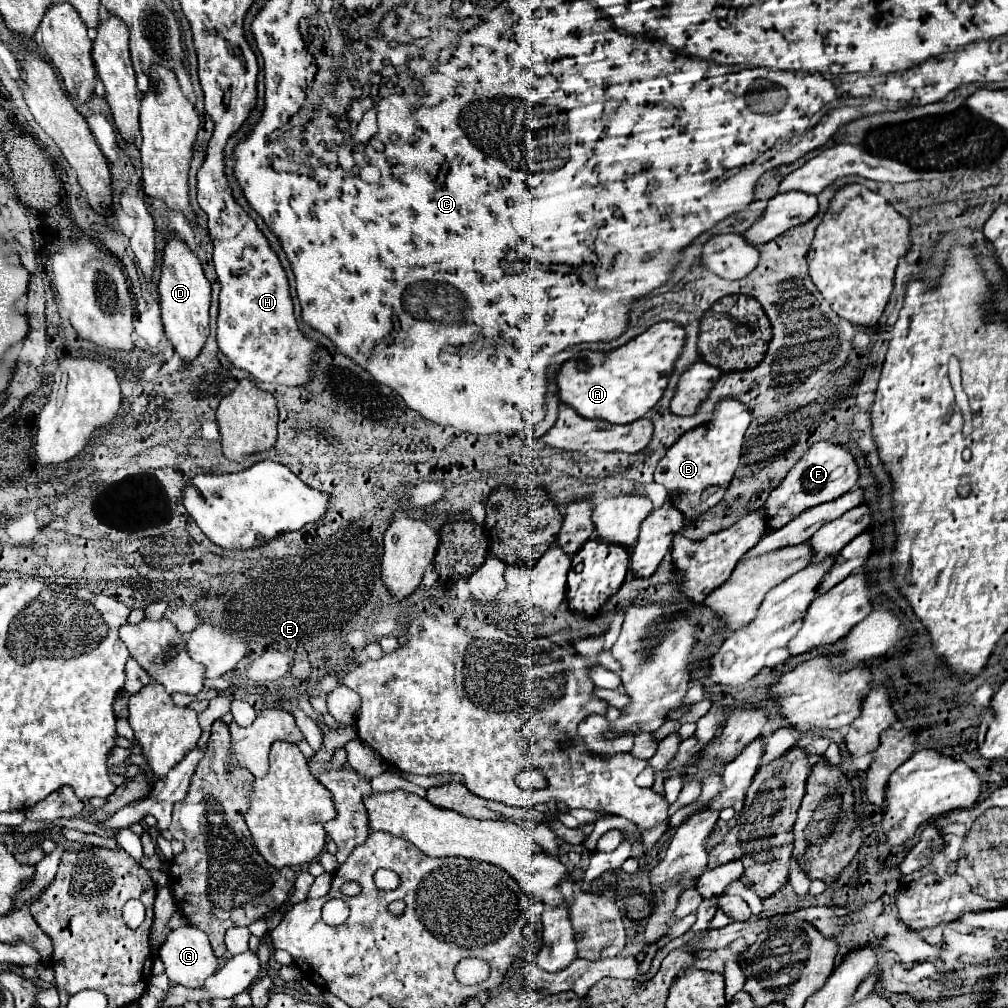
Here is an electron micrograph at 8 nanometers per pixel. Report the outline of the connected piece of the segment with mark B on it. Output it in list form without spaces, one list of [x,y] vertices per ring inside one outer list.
[[[724,398],[716,402],[714,418],[702,426],[696,426],[684,432],[658,462],[654,472],[654,482],[660,482],[668,488],[668,494],[674,496],[674,504],[678,510],[686,514],[686,524],[692,524],[706,510],[716,506],[726,486],[730,484],[734,470],[740,462],[744,432],[752,420],[752,414],[746,404],[738,398]]]

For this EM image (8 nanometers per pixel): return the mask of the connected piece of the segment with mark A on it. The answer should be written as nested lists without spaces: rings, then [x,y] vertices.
[[[658,322],[624,346],[610,352],[588,352],[584,360],[560,366],[556,384],[560,400],[580,416],[626,424],[642,418],[662,396],[668,374],[684,344],[684,328],[676,322]]]

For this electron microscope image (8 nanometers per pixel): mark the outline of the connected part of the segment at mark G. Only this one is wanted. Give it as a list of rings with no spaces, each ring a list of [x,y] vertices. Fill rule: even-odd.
[[[194,926],[172,930],[160,946],[158,956],[166,966],[170,982],[186,988],[200,988],[218,968],[208,936]]]

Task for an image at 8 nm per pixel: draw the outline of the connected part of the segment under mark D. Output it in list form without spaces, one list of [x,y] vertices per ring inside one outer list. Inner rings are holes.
[[[170,236],[162,252],[162,272],[160,272],[160,308],[162,322],[168,340],[174,350],[184,358],[184,362],[194,360],[208,338],[208,308],[210,308],[210,282],[204,276],[200,258],[182,242],[178,236]]]

